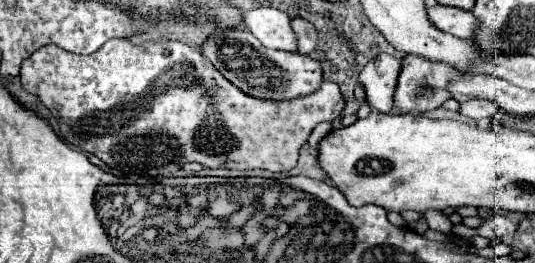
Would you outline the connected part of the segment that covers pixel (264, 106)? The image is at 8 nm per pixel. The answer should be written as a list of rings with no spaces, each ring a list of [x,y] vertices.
[[[112,39],[90,55],[76,55],[56,45],[46,45],[22,63],[20,77],[22,87],[28,93],[38,95],[52,115],[58,117],[60,133],[66,143],[96,155],[116,173],[140,177],[170,175],[186,161],[210,169],[226,165],[228,169],[290,171],[298,161],[300,147],[308,141],[314,127],[322,121],[334,121],[344,107],[342,93],[332,81],[322,81],[316,93],[288,101],[248,97],[222,77],[200,49],[192,49],[180,41],[150,41],[134,45],[130,39]]]

